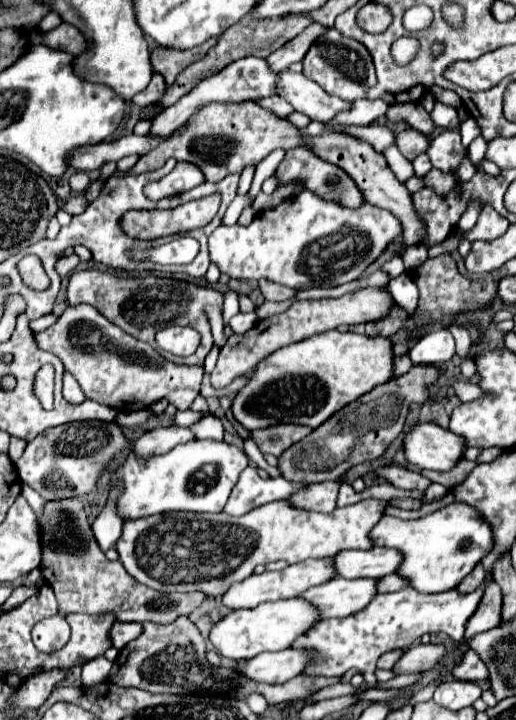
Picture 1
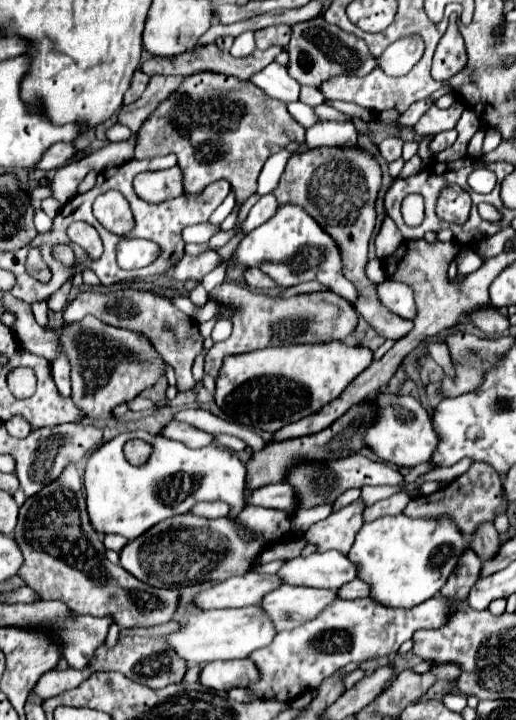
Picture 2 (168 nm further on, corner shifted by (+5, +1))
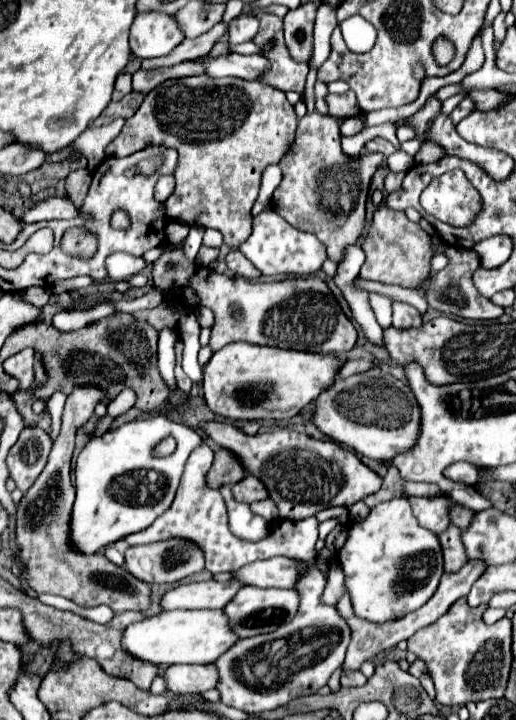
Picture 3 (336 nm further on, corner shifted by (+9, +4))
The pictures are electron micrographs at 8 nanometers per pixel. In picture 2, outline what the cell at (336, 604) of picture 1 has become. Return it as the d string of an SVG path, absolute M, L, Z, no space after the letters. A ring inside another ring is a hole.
M284 585L268 593L260 607L272 617L278 631L284 631L316 619L334 599L338 599L338 595L330 589Z

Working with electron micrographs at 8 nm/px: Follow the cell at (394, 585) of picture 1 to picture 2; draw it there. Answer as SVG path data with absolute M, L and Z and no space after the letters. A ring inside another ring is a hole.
M354 579L352 583L346 583L344 587L338 589L340 599L360 599L370 595L370 585L362 583L362 579Z

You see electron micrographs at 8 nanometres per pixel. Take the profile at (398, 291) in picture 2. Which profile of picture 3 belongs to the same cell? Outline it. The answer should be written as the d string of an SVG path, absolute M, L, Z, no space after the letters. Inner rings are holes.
M394 302L394 328L398 330L406 330L412 326L422 326L422 318L418 314L416 308L412 308L410 304L402 304L402 302Z

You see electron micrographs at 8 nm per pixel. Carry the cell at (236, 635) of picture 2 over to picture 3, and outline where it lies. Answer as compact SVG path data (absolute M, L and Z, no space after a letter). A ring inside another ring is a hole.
M170 610L132 622L122 634L122 648L130 656L156 666L210 664L236 640L238 636L228 628L228 618L222 610Z

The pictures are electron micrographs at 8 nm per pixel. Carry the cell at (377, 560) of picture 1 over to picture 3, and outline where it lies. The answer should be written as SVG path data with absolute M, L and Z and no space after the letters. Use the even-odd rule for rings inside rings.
M278 556L246 564L244 568L232 572L232 578L244 586L256 586L256 588L294 588L298 576L304 570L306 568L300 562Z

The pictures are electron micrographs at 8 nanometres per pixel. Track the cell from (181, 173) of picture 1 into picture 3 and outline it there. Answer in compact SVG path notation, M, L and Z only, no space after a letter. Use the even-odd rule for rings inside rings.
M162 176L156 184L156 200L164 202L174 192L174 176Z

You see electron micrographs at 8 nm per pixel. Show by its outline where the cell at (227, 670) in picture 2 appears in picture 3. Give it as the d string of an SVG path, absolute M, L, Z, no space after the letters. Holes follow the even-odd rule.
M214 664L204 666L168 666L164 672L166 690L174 694L200 694L210 690L218 682Z

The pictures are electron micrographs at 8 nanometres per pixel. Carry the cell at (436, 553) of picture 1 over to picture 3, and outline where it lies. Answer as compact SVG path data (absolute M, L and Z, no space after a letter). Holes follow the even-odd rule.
M406 498L378 504L364 520L348 526L346 544L338 552L354 614L374 624L398 620L426 604L442 576L442 548L438 536L418 524Z

